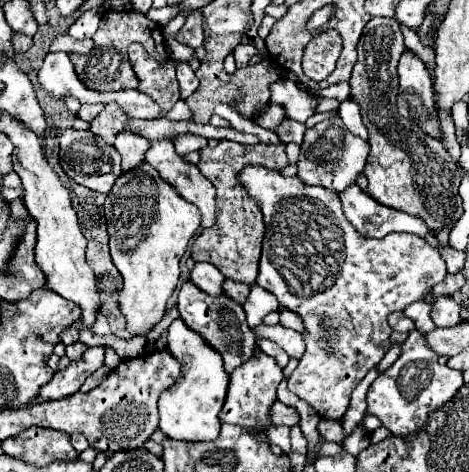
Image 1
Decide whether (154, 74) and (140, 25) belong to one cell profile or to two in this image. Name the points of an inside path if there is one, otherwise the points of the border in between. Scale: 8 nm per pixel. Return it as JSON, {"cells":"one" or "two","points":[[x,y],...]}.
{"cells":"two","points":[[128,54],[130,44],[137,42],[160,64],[167,64],[168,58],[170,58]]}

